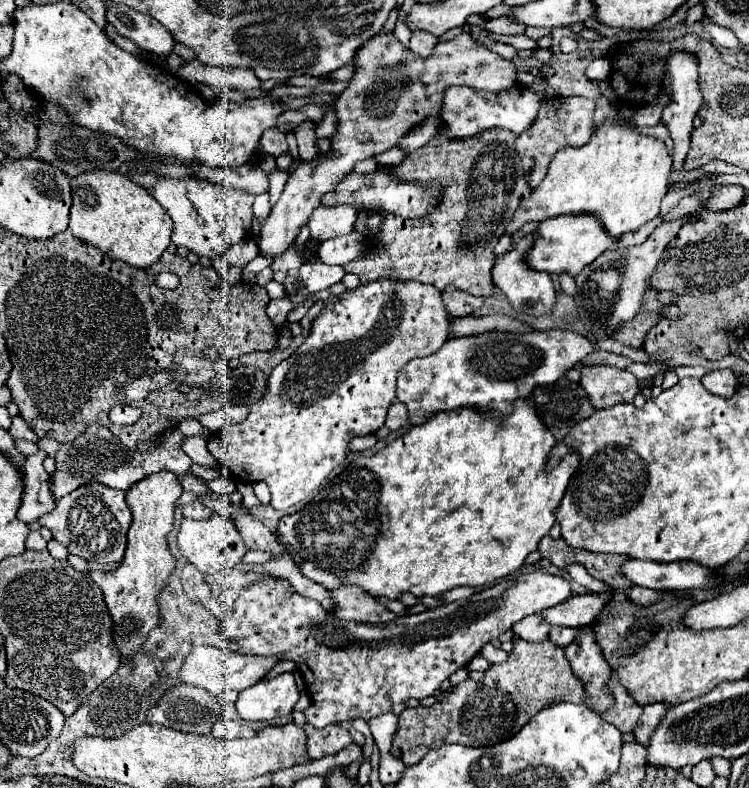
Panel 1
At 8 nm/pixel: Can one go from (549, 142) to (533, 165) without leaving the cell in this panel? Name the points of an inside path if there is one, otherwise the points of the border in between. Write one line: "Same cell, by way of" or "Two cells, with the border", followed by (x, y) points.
Same cell, by way of (537, 152)

